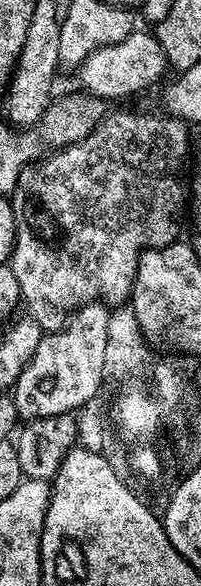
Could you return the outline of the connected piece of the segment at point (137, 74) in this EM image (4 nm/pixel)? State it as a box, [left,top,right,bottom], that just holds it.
[74,30,168,102]

